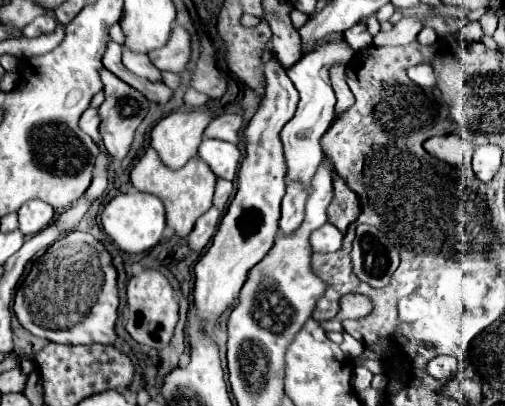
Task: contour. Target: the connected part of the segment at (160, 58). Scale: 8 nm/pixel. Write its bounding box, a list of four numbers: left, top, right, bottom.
[148,26,190,74]

